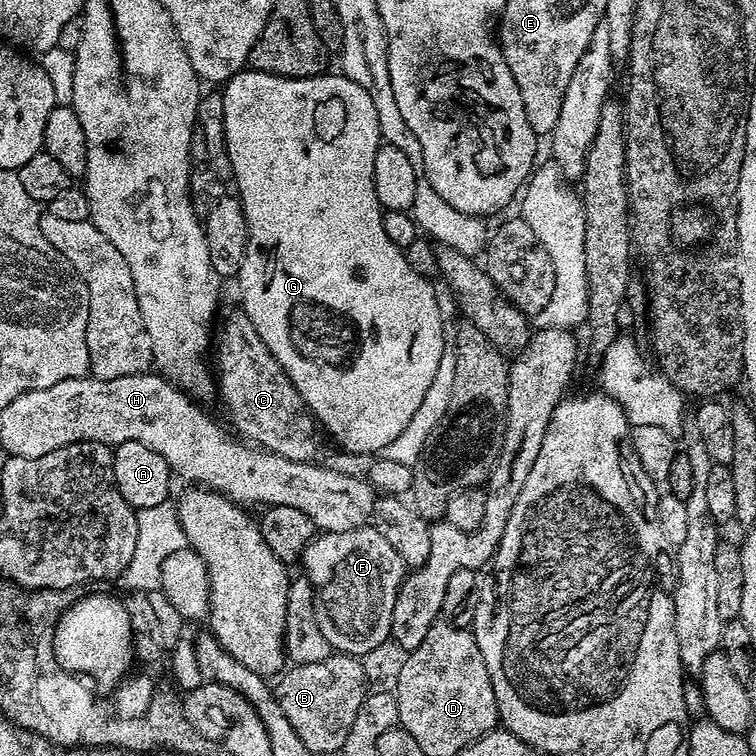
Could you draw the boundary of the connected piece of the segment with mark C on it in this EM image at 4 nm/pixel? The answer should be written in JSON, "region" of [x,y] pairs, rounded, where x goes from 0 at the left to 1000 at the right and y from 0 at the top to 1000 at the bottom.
{"region":[[[312,410],[295,423],[296,419],[290,425],[288,438],[283,444],[283,462],[286,460],[283,492],[288,499],[288,519],[291,513],[291,524],[296,528],[298,537],[307,544],[308,558],[329,577],[327,581],[335,589],[368,601],[373,606],[417,610],[425,597],[423,582],[418,578],[421,562],[418,552],[402,534],[399,521],[389,516],[384,500],[373,489],[373,484],[368,484],[362,468],[357,468],[357,463],[352,460],[352,452],[341,447],[341,437],[336,437],[336,426],[331,426],[331,421],[321,410]]]}

